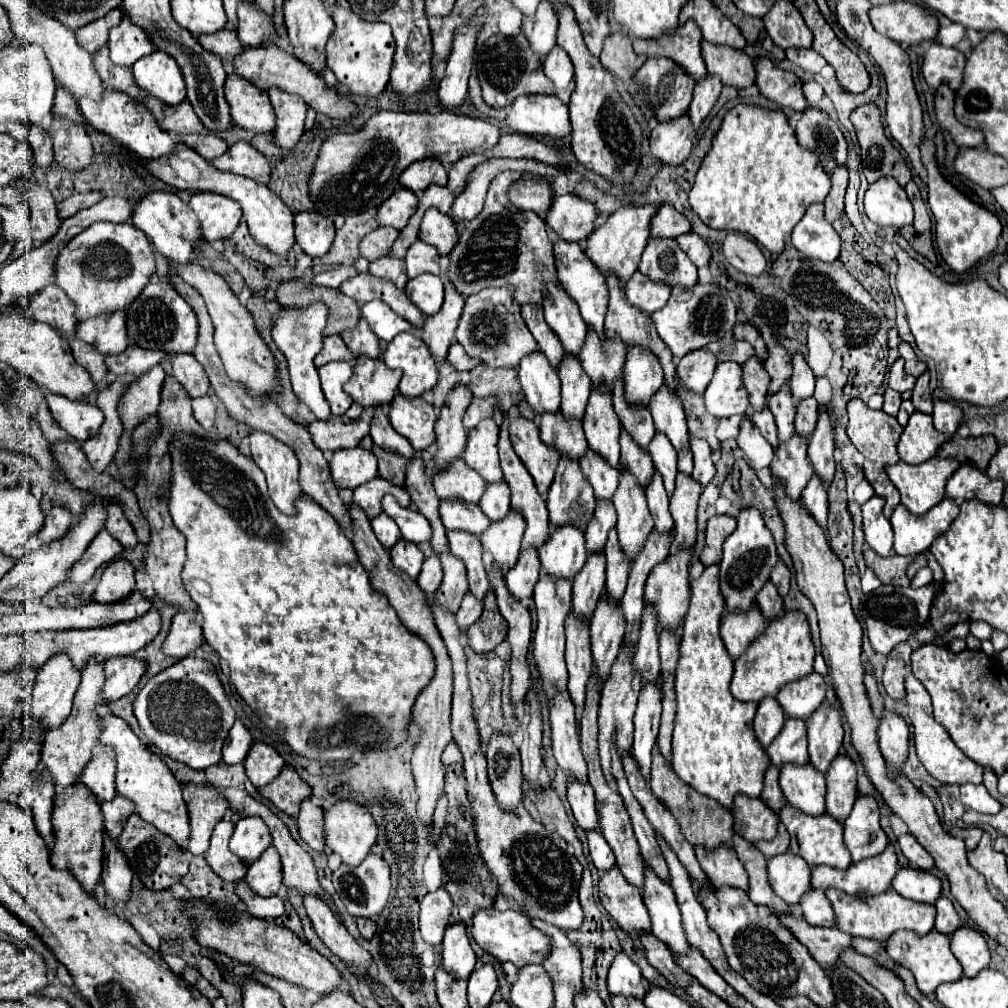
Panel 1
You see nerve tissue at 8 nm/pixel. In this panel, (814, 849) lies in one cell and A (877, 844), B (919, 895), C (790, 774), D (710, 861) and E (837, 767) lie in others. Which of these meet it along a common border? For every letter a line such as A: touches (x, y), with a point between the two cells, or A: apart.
A: touches (844, 844)
B: apart
C: touches (804, 812)
D: apart
E: touches (832, 818)

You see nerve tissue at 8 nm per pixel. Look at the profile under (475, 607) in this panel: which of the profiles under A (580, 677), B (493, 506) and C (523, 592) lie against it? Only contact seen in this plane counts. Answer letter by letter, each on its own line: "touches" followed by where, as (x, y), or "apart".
A: apart
B: apart
C: apart

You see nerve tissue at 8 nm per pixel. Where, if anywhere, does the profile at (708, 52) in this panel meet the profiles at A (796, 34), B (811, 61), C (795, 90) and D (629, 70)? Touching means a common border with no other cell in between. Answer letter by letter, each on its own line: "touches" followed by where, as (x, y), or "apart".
A: apart
B: apart
C: touches (755, 72)
D: apart

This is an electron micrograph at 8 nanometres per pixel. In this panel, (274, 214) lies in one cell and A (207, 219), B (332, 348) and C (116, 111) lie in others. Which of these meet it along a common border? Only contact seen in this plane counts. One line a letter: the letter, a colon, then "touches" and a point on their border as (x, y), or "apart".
A: touches (224, 196)
B: apart
C: touches (162, 156)

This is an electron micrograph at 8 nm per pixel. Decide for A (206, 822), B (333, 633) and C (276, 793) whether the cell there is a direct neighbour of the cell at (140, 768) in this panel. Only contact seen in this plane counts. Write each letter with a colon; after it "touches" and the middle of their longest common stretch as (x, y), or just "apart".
A: touches (187, 815)
B: apart
C: apart

